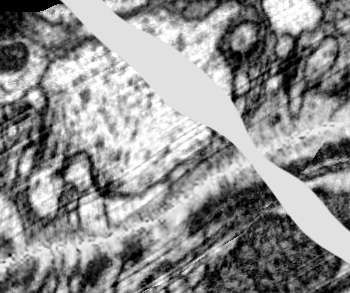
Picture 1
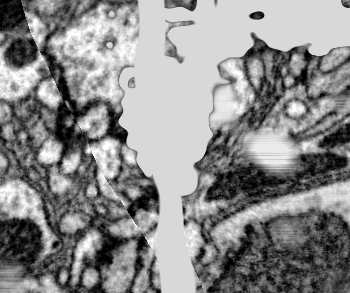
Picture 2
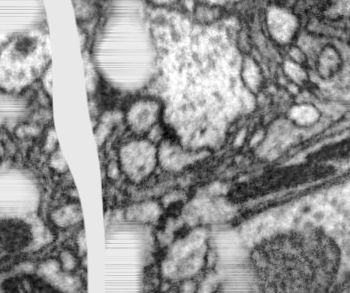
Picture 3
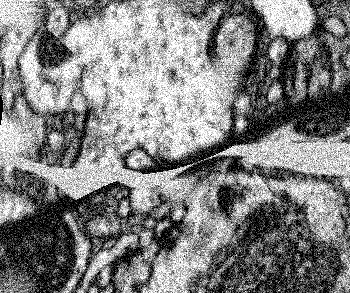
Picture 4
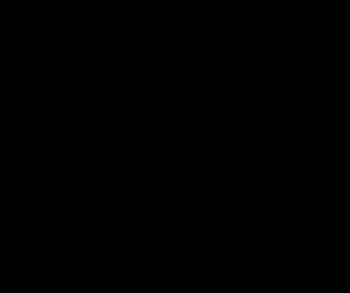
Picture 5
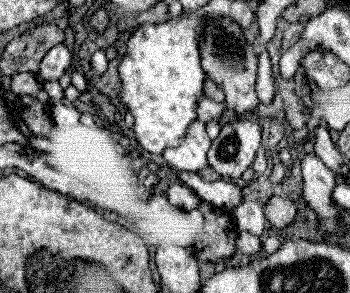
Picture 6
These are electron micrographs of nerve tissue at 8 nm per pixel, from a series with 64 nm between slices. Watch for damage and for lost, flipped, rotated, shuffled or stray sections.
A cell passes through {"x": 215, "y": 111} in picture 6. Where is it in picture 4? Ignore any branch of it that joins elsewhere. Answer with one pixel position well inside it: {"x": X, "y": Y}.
{"x": 139, "y": 162}

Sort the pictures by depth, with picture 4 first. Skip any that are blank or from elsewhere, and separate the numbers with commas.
4, 1, 2, 3, 6

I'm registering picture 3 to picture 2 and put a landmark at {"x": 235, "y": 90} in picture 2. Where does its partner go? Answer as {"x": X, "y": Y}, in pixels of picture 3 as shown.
{"x": 233, "y": 98}

